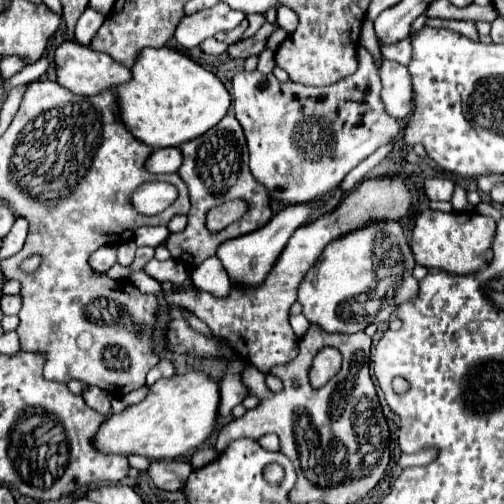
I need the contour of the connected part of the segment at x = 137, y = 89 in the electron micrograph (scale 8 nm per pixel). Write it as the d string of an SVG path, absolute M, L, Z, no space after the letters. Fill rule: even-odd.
M145 49L131 71L133 79L117 87L121 119L137 139L155 149L181 147L197 139L215 127L231 105L231 95L225 85L211 71L175 49Z

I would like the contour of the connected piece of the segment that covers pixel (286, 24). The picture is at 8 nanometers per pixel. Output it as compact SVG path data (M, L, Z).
M279 5L277 7L277 25L281 29L285 29L287 33L293 33L295 31L295 13L289 7Z

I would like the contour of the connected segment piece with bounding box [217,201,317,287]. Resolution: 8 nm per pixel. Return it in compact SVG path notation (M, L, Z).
M313 201L311 203L297 203L293 207L279 209L271 217L271 221L267 225L263 225L261 229L247 233L247 235L241 235L241 237L235 237L235 239L229 239L229 241L223 241L217 249L217 257L221 259L231 281L235 281L237 285L243 285L243 287L259 285L265 279L265 275L269 273L269 269L273 267L275 259L283 251L283 247L289 241L289 237L293 235L293 231L299 229L301 225L309 223L309 219L313 217L315 211L317 211L317 203L313 203Z

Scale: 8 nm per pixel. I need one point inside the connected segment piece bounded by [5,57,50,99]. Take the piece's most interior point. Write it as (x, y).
(32, 72)

